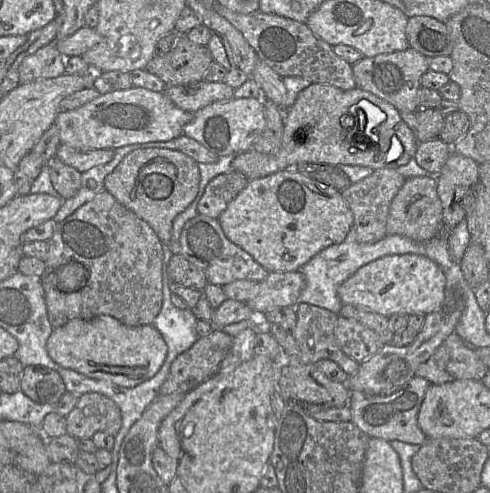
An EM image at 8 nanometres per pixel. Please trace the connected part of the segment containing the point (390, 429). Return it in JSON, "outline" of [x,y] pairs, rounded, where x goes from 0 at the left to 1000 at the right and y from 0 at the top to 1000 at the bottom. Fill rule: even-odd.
{"outline":[[[845,763],[792,803],[759,803],[716,791],[712,815],[716,854],[755,888],[769,886],[792,897],[812,892],[861,903],[871,892],[871,884],[853,862],[853,838],[878,781],[882,779],[871,769]]]}

